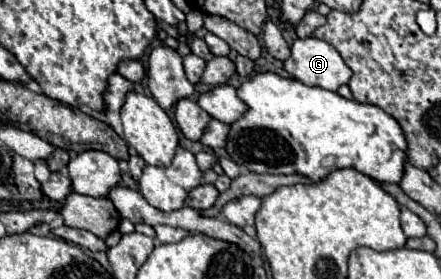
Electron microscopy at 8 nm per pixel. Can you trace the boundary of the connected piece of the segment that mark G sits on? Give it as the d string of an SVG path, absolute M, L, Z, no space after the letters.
M304 38L304 40L296 40L292 44L292 54L290 58L284 60L284 70L300 80L302 84L306 86L318 86L318 88L324 88L324 90L338 90L338 86L342 84L348 84L350 76L352 76L352 70L346 66L346 62L340 58L340 54L336 52L334 46L330 46L328 42L320 40L320 38Z

